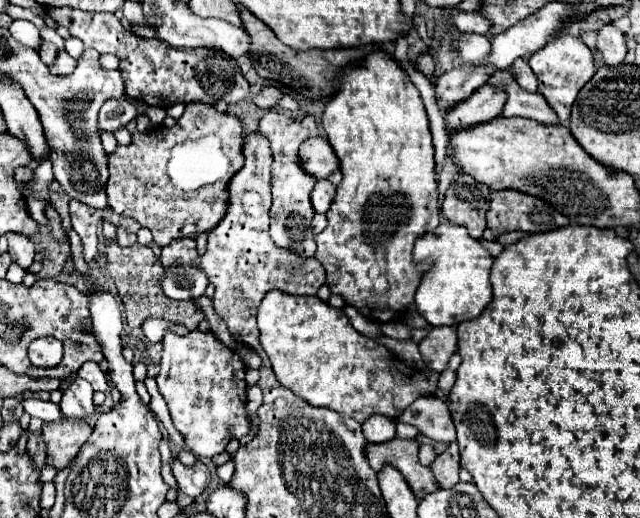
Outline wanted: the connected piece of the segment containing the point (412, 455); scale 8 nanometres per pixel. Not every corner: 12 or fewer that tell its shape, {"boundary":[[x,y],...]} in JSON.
{"boundary":[[367,443],[375,473],[393,465],[417,499],[437,491],[431,469],[417,459],[419,443]]}

